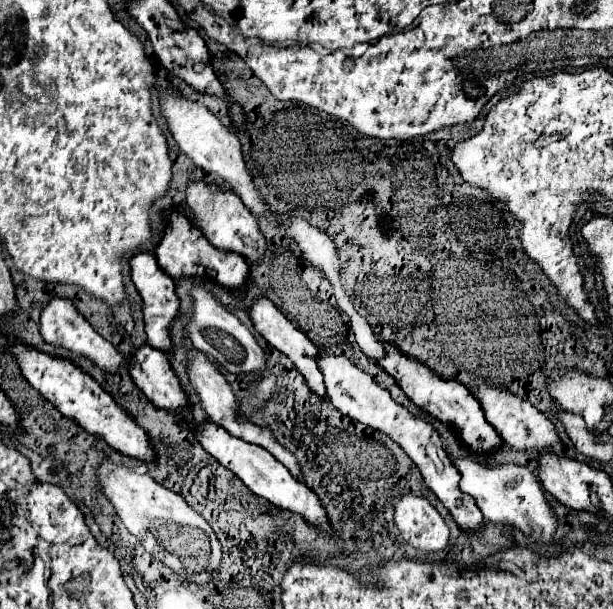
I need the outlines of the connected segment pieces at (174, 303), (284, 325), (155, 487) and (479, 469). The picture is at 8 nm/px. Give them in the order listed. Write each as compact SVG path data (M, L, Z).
M138 253L130 259L130 277L134 287L138 289L140 297L142 297L142 315L144 315L144 325L146 325L146 335L148 335L148 343L160 351L172 351L172 343L170 343L170 333L168 333L168 325L172 323L172 319L178 313L180 301L174 293L174 281L172 277L160 269L156 255L152 253Z
M268 297L256 299L256 301L250 305L248 313L250 313L250 319L252 319L252 323L254 323L254 329L256 329L270 345L274 345L276 349L280 349L286 357L290 357L290 359L294 361L296 369L298 369L298 371L304 375L304 379L308 381L308 385L310 385L312 389L316 389L316 393L318 393L320 397L326 397L326 391L324 391L326 387L322 385L322 371L318 369L318 363L316 363L318 349L312 345L312 341L310 341L298 327L294 327L294 325L288 321L288 317L284 317L284 315L280 313L280 309L276 309L276 305L274 305Z
M104 459L98 465L98 485L104 497L114 505L120 521L142 541L146 551L150 551L178 575L198 585L214 579L214 573L218 573L220 567L222 547L212 527L184 501L180 493L156 483L148 473L138 473L132 467L114 463L110 459Z
M448 451L448 457L452 459L452 465L462 475L462 479L460 479L462 493L468 493L470 497L474 497L474 501L480 507L486 521L512 525L514 529L524 531L534 541L550 543L550 539L556 531L556 515L552 513L552 509L544 497L538 477L528 467L512 465L512 463L488 467L486 463L478 463L468 457L452 457L450 451Z

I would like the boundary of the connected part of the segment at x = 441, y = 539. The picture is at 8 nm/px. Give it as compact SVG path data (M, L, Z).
M402 495L394 503L394 523L412 547L440 551L448 545L450 529L440 513L422 495Z

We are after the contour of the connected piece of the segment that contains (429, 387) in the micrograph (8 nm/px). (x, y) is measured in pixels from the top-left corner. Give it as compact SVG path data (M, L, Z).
M386 343L386 355L376 361L390 377L396 379L398 387L406 393L406 397L414 403L420 405L424 411L428 411L432 417L436 417L442 423L452 423L454 427L458 425L458 431L462 435L462 441L474 451L474 453L492 453L496 449L500 449L502 439L498 439L498 433L494 433L492 425L486 421L482 407L478 405L478 399L458 381L446 381L440 375L436 375L428 365L424 365L422 361L408 357L404 353L400 353L400 349L396 349L394 345Z

